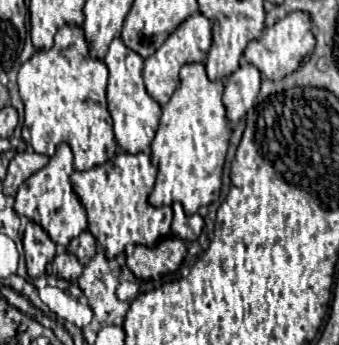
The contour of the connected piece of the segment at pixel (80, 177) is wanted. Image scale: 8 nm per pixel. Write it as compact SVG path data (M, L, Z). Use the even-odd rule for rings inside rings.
M118 152L114 158L90 170L76 170L72 174L72 186L88 212L88 230L96 236L98 244L104 246L106 256L122 252L128 244L154 246L160 238L170 234L172 208L150 206L148 196L154 188L158 168L150 154L128 154Z

